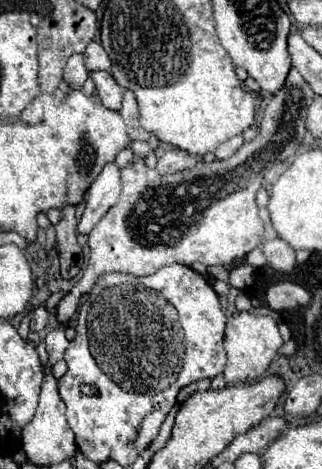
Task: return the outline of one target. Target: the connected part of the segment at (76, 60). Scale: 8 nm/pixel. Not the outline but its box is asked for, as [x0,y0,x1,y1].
[64,54,88,90]

